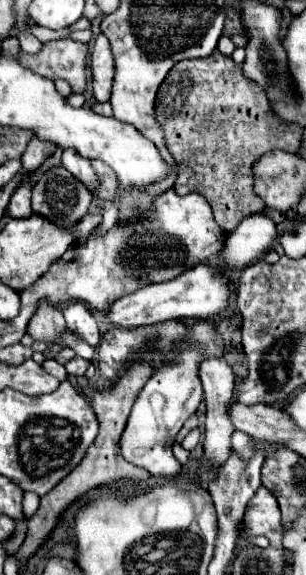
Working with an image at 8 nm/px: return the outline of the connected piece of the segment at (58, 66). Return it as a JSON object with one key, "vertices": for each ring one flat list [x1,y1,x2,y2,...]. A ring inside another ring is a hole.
{"vertices":[[57,39,43,43,41,53,35,53,29,57,27,53,19,53,19,63,51,81,65,79,71,85,73,93,83,93,85,91,85,61,87,61,87,45,79,41,67,39],[49,65,49,71,45,67]]}

